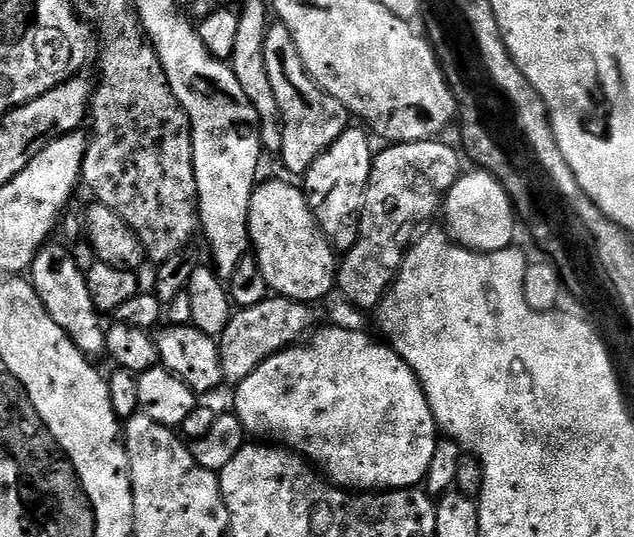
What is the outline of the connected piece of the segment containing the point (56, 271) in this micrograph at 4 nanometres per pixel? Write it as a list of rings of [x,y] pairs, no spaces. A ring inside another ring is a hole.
[[[50,241],[38,248],[37,255],[33,258],[32,265],[27,272],[28,278],[33,284],[39,301],[51,313],[51,321],[71,337],[84,355],[99,357],[105,355],[105,329],[106,324],[101,323],[102,312],[95,309],[95,301],[91,301],[91,292],[87,290],[85,271],[77,264],[77,259],[61,243]]]

